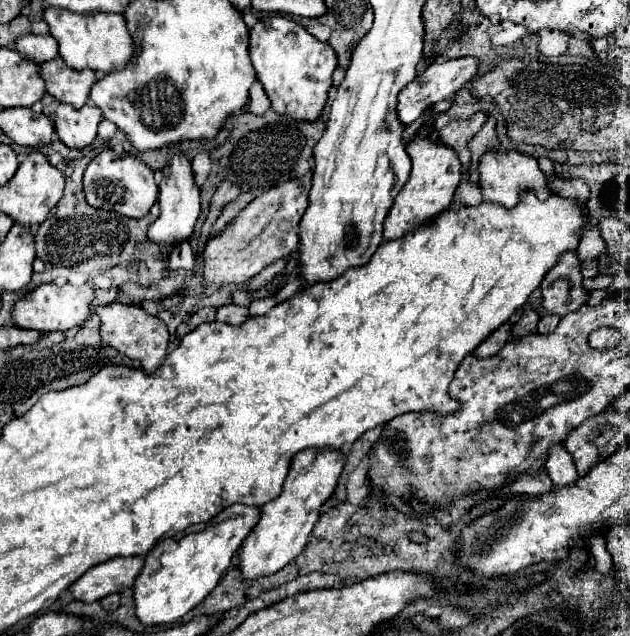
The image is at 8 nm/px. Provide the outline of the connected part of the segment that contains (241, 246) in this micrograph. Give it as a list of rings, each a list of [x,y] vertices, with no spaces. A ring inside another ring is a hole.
[[[311,176],[277,184],[249,202],[231,224],[211,238],[203,250],[205,286],[245,284],[271,262],[289,256],[299,246],[299,222],[309,206]]]

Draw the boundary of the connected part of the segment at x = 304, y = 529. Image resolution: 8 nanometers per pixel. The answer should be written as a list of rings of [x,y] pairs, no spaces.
[[[307,448],[291,460],[283,492],[261,508],[259,524],[253,528],[253,532],[241,546],[241,572],[245,578],[253,580],[259,576],[275,574],[303,552],[309,534],[321,516],[323,504],[335,492],[343,466],[345,454],[341,450]]]

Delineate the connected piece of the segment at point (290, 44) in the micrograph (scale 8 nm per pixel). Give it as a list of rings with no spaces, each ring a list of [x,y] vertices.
[[[275,14],[275,16],[261,18],[249,30],[249,54],[251,54],[253,68],[257,72],[257,80],[263,84],[275,112],[285,114],[295,120],[315,120],[321,114],[323,106],[327,104],[333,70],[337,68],[337,56],[327,42],[313,38],[301,24]]]

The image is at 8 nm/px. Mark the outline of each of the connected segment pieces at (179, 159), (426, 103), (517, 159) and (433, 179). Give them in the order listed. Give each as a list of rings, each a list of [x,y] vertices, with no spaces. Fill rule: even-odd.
[[[175,154],[171,160],[167,160],[163,168],[163,180],[159,184],[159,204],[161,204],[161,216],[151,224],[149,238],[167,250],[171,250],[177,242],[189,240],[193,234],[193,226],[199,218],[201,204],[199,204],[199,188],[193,178],[191,162],[183,154]]]
[[[459,58],[459,60],[447,60],[447,62],[433,62],[427,68],[421,68],[413,82],[409,82],[397,96],[397,118],[401,124],[411,124],[417,120],[425,110],[429,110],[433,104],[447,100],[453,96],[461,86],[465,86],[475,74],[477,74],[479,62],[475,58]]]
[[[485,152],[481,158],[481,192],[485,202],[501,204],[503,208],[515,208],[519,204],[521,192],[535,192],[539,200],[547,200],[553,190],[547,186],[547,176],[539,170],[537,160],[531,156],[523,156],[519,152]]]
[[[423,126],[407,146],[413,170],[411,170],[411,178],[395,198],[393,208],[385,218],[385,232],[383,232],[385,240],[397,240],[407,232],[413,232],[423,224],[431,222],[441,212],[445,212],[451,206],[453,194],[461,182],[461,164],[459,160],[455,160],[455,152],[443,148],[443,144],[435,144],[435,140],[429,140],[427,128],[429,126]]]

